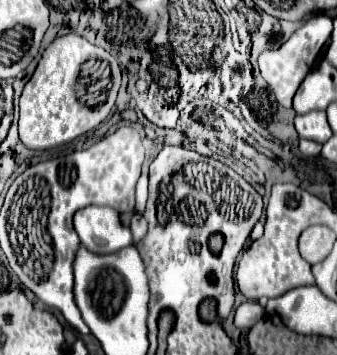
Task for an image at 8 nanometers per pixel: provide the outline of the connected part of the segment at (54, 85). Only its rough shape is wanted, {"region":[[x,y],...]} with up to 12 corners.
{"region":[[56,38],[20,96],[20,140],[50,150],[96,128],[74,82],[98,46]]}

